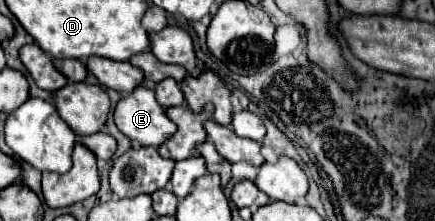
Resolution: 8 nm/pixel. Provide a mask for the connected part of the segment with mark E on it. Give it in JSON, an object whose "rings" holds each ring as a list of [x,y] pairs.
{"rings":[[[145,84],[117,102],[113,120],[129,140],[137,140],[141,146],[161,146],[177,130]]]}

